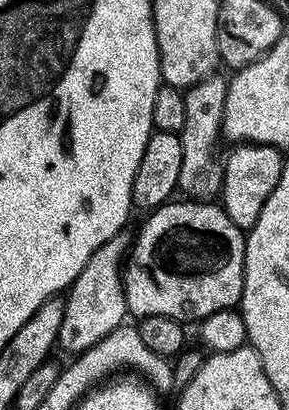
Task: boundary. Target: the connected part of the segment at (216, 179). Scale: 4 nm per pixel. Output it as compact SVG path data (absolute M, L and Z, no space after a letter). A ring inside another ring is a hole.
M220 76L203 78L197 86L183 91L185 102L184 129L179 132L182 144L181 174L179 193L192 200L212 200L224 188L224 162L216 145L222 142L224 105L226 104L227 81ZM184 193L184 194L182 194ZM216 194L216 195L215 195Z

